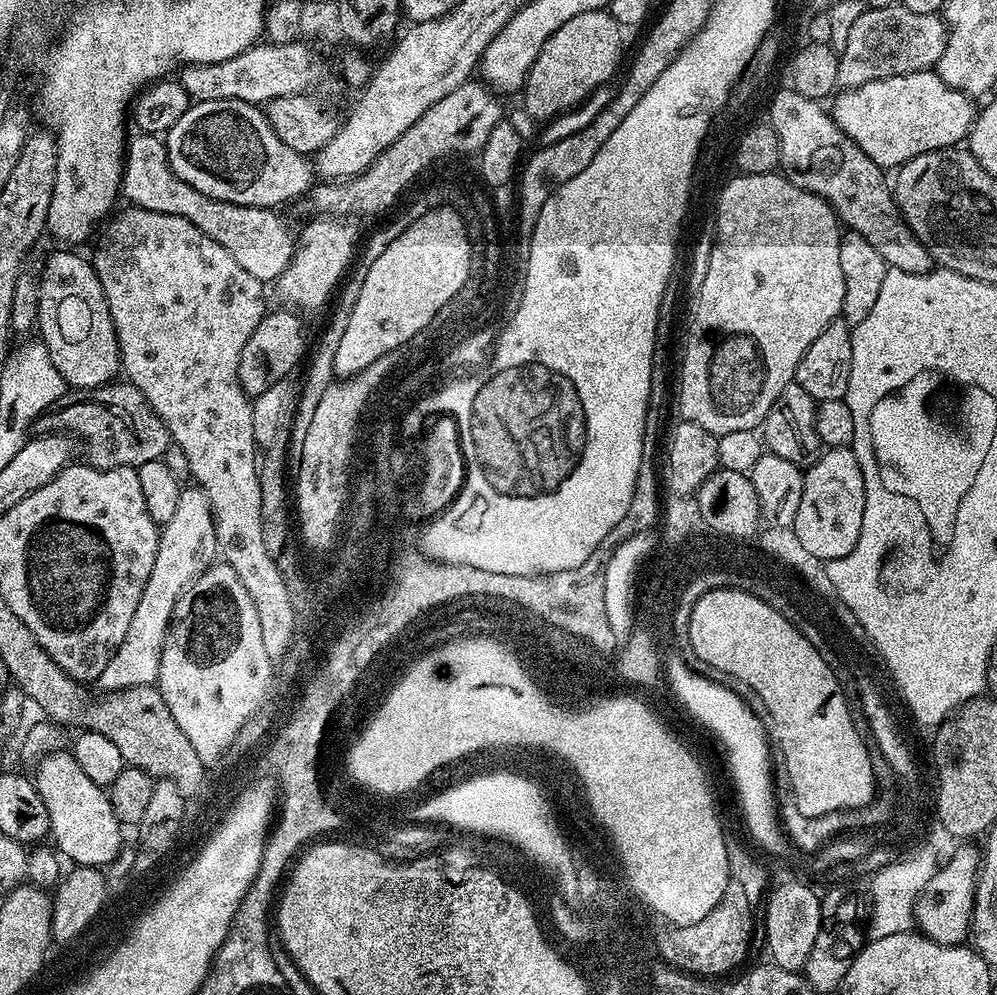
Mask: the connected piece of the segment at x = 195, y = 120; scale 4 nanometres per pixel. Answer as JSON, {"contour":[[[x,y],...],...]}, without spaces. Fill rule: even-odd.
{"contour":[[[202,100],[193,103],[166,133],[168,164],[179,180],[194,186],[194,190],[204,196],[227,204],[276,210],[279,204],[287,205],[298,200],[313,187],[314,168],[303,155],[278,138],[263,111],[256,110],[253,116],[247,116],[244,112],[248,112],[249,108],[249,104],[241,100]]]}

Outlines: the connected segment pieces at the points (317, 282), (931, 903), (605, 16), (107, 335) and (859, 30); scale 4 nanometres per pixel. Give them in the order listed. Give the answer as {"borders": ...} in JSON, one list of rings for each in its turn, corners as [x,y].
{"borders":[[[[312,218],[305,224],[308,225],[298,232],[291,262],[274,281],[276,296],[284,303],[281,305],[301,313],[316,312],[328,299],[328,303],[333,299],[358,252],[356,228],[352,225],[355,223],[340,218]]],[[[972,848],[958,849],[945,864],[943,861],[937,867],[934,876],[920,892],[916,900],[914,924],[934,943],[960,946],[969,939],[972,927],[972,904],[976,900],[976,878],[981,859],[981,853],[977,849],[976,852]]],[[[607,10],[583,12],[578,14],[578,18],[570,18],[570,22],[558,26],[558,30],[554,30],[554,34],[546,38],[542,50],[538,50],[538,58],[534,58],[534,66],[530,66],[522,89],[522,97],[524,96],[522,107],[536,122],[542,122],[542,120],[552,120],[559,112],[582,103],[595,88],[602,87],[615,74],[616,67],[624,56],[624,36],[625,33],[618,26],[618,22],[614,22],[614,18]]],[[[79,251],[52,252],[44,264],[44,273],[38,276],[40,285],[40,301],[36,311],[36,324],[39,339],[46,346],[50,362],[62,374],[65,385],[76,387],[76,390],[103,388],[111,384],[121,375],[120,347],[114,330],[114,322],[110,318],[110,310],[106,302],[106,294],[102,290],[102,282],[98,282],[96,269],[92,267],[91,259],[79,256]]],[[[899,6],[868,8],[850,26],[844,49],[838,54],[838,85],[841,89],[866,86],[866,82],[894,78],[931,69],[948,45],[949,29],[939,15],[914,14]]]]}

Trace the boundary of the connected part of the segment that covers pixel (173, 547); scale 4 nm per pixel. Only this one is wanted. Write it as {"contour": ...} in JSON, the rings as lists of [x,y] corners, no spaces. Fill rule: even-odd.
{"contour":[[[191,487],[181,491],[174,518],[170,518],[170,522],[159,529],[160,541],[156,547],[152,573],[142,590],[134,618],[130,618],[130,630],[126,630],[126,638],[118,650],[112,653],[110,662],[106,662],[106,670],[102,670],[98,681],[101,693],[120,692],[124,688],[157,683],[164,635],[168,633],[168,623],[172,621],[176,600],[182,590],[187,589],[217,559],[216,523],[212,520],[212,508],[199,487]]]}

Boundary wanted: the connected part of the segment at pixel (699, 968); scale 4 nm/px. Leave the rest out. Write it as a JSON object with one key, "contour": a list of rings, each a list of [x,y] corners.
{"contour":[[[729,879],[726,894],[722,894],[718,906],[714,906],[702,922],[694,922],[681,932],[663,934],[660,948],[669,960],[689,968],[693,977],[720,976],[723,972],[732,972],[748,956],[748,947],[752,944],[752,912],[754,906],[750,898],[746,898],[742,886],[738,886],[736,880]]]}

